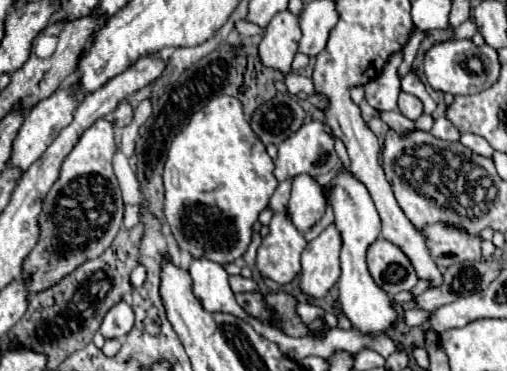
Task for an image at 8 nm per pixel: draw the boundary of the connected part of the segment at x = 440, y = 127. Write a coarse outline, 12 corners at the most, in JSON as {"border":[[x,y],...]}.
{"border":[[445,116],[435,120],[433,136],[459,140],[459,130]]}

